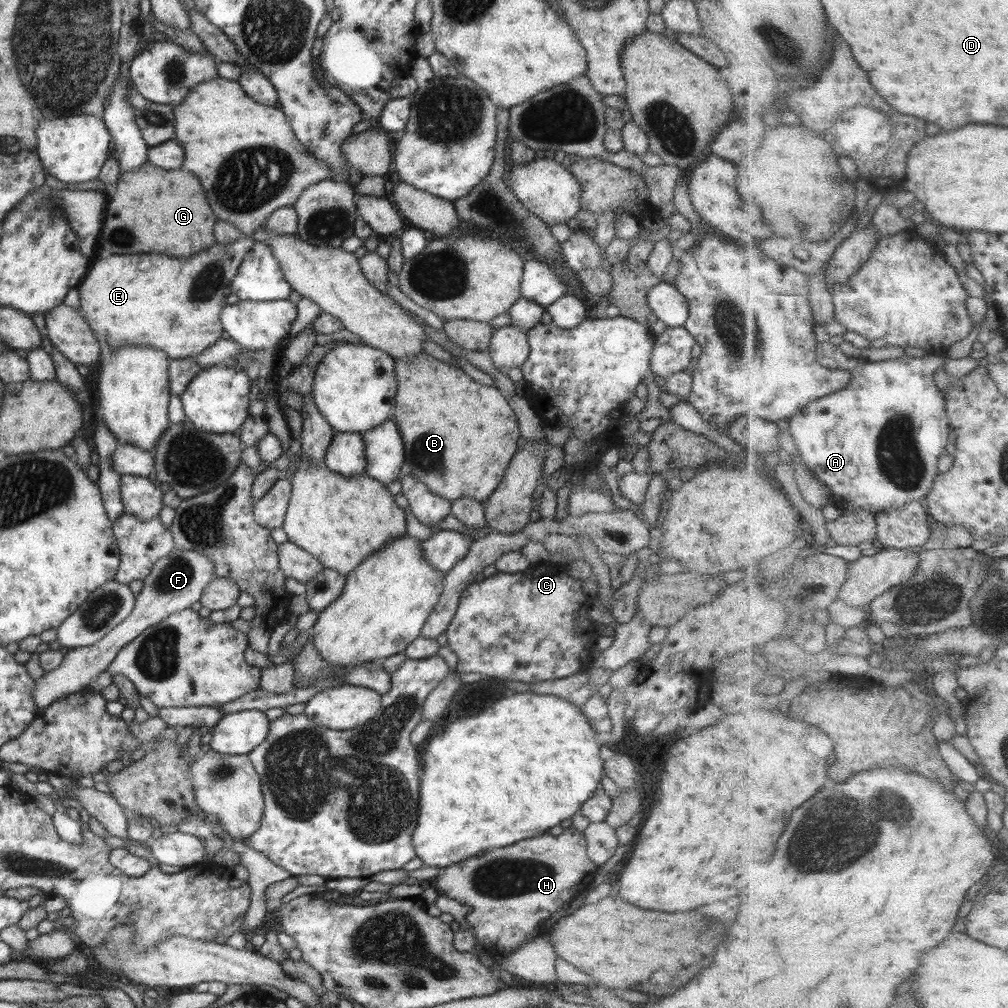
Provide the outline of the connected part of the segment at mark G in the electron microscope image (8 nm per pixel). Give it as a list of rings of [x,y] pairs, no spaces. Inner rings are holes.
[[[144,164],[142,170],[122,173],[118,178],[113,194],[108,197],[105,219],[98,235],[98,243],[112,254],[168,254],[174,258],[192,258],[200,250],[217,244],[214,235],[216,216],[208,206],[206,192],[202,190],[198,178],[184,170],[166,172],[152,164]]]

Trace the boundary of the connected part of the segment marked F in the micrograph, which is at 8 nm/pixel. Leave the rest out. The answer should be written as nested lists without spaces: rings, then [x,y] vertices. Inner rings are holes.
[[[174,550],[154,563],[148,577],[143,580],[144,588],[135,598],[135,608],[133,612],[118,626],[112,628],[106,636],[93,646],[71,649],[63,656],[62,663],[58,668],[49,670],[42,677],[35,679],[36,684],[32,692],[34,704],[38,708],[38,713],[48,708],[58,698],[64,698],[68,694],[76,694],[83,691],[94,682],[98,674],[107,670],[110,663],[120,653],[120,650],[134,641],[142,634],[143,630],[155,626],[169,618],[172,614],[191,609],[192,604],[201,600],[203,591],[214,575],[212,562],[194,550]]]

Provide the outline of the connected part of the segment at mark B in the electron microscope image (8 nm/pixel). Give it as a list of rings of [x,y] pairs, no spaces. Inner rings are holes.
[[[426,351],[420,352],[412,362],[395,360],[395,378],[398,386],[394,417],[402,435],[404,466],[410,466],[410,476],[424,482],[430,492],[446,500],[474,498],[481,503],[486,501],[502,482],[510,460],[516,456],[521,436],[517,416],[506,398],[496,386],[478,383],[458,366],[450,366]]]

